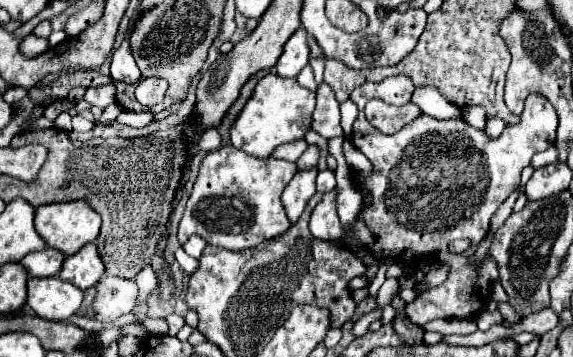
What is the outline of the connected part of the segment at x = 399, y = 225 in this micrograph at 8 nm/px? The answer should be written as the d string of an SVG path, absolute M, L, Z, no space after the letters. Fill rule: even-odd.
M407 76L385 78L377 84L363 84L351 100L359 108L359 116L353 124L351 142L369 158L373 174L361 186L363 194L371 194L371 206L367 212L359 212L350 229L340 223L336 208L336 189L323 195L313 208L309 230L319 240L339 240L346 234L361 240L377 260L397 260L407 250L415 254L415 260L435 260L449 266L445 280L445 298L419 298L405 308L405 316L425 326L435 318L473 318L479 314L487 300L491 286L499 280L494 259L490 266L471 266L469 258L489 228L491 216L503 204L503 200L519 186L521 170L529 166L535 150L547 150L555 142L557 112L543 94L529 94L525 100L525 112L521 122L507 126L497 140L491 140L485 130L469 126L465 120L437 120L431 116L419 116L411 120L401 132L385 136L367 122L363 106L371 98L381 98L393 106L403 106L411 101L413 82ZM369 236L373 240L369 242ZM457 238L467 238L471 246L465 254L449 254L447 244ZM485 286L485 298L483 298Z

